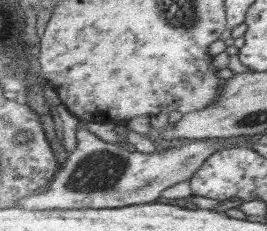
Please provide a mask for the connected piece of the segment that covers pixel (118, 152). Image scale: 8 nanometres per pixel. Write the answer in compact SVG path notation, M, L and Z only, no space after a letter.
M79 119L76 129L79 147L68 153L66 164L55 176L52 186L44 193L18 200L16 206L30 210L101 209L156 203L156 198L160 198L166 188L190 180L200 166L222 146L222 143L214 143L212 138L205 138L184 146L171 146L166 151L129 152L102 140L88 129L84 120Z

